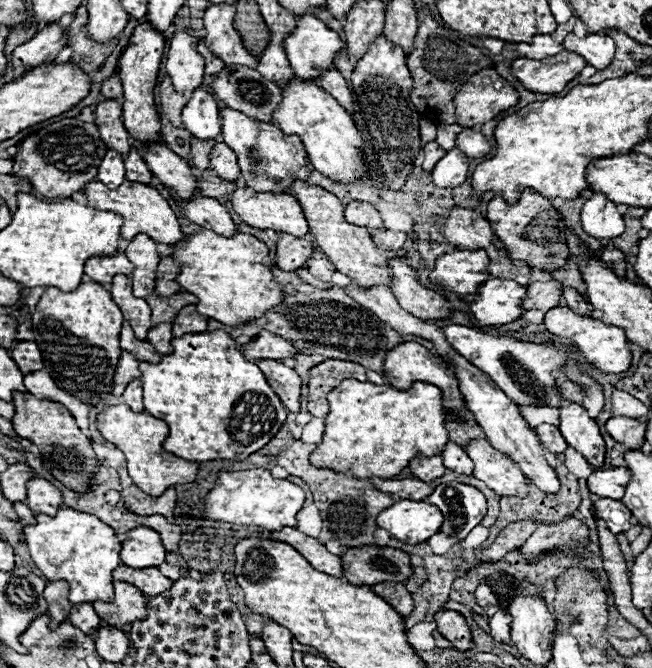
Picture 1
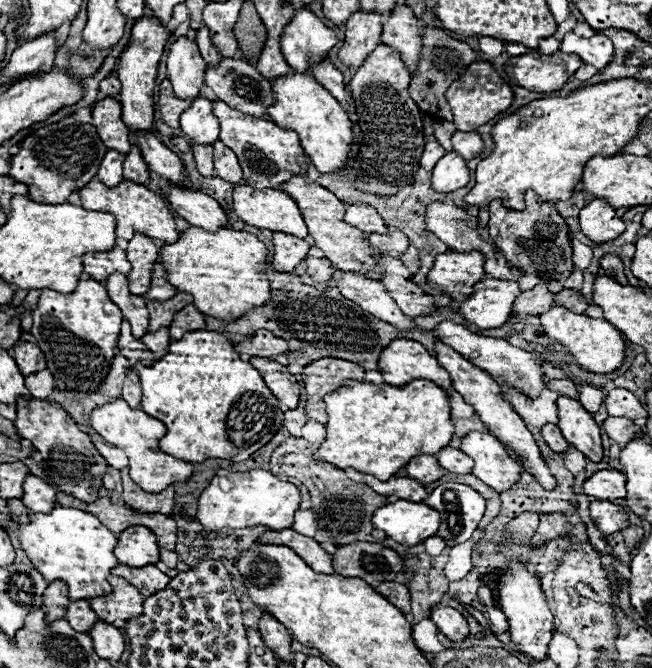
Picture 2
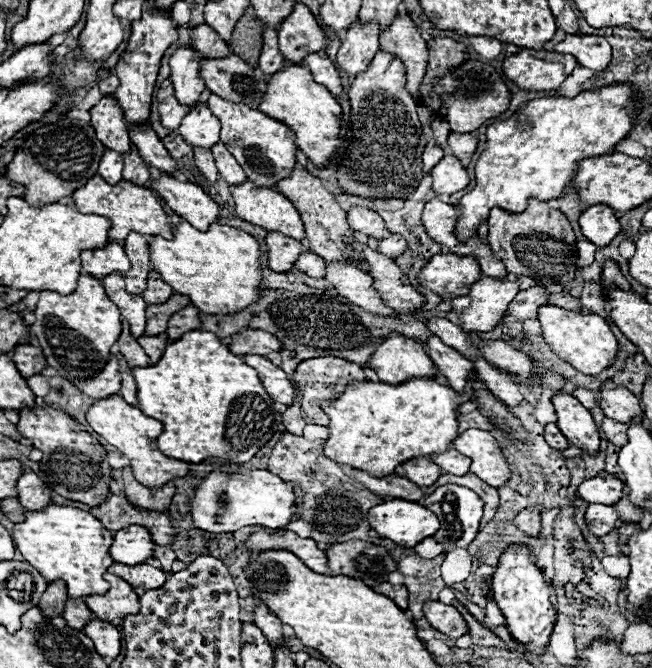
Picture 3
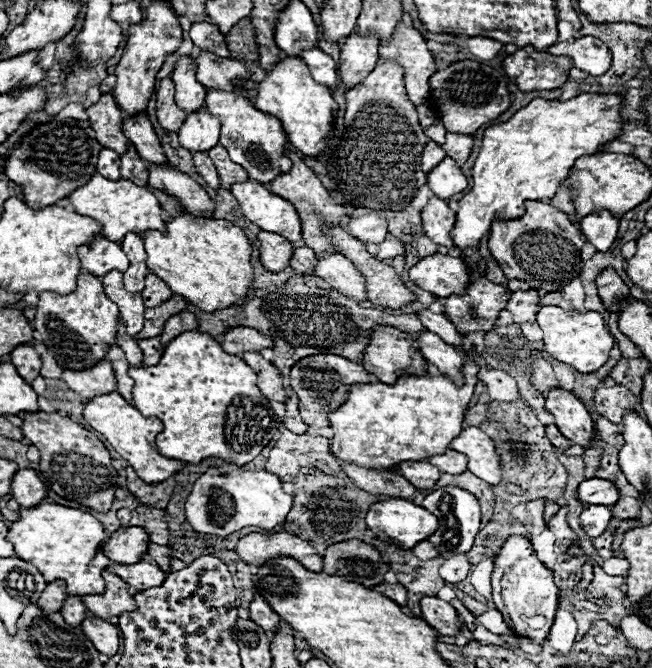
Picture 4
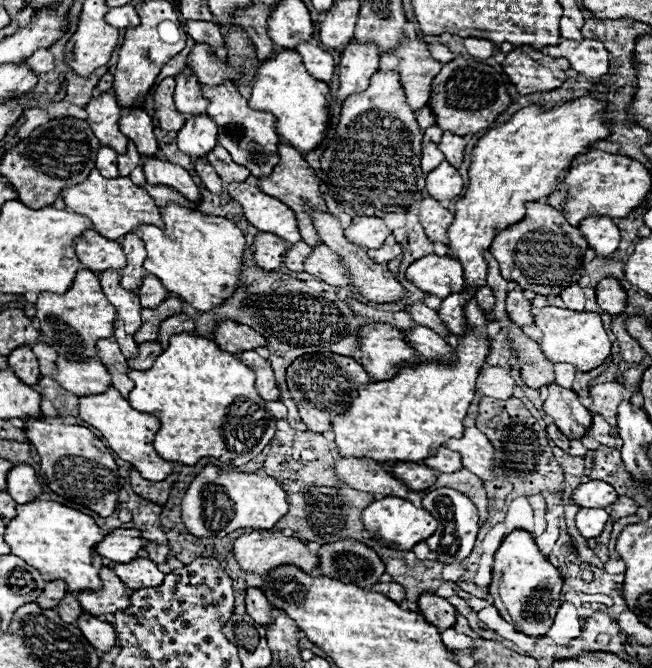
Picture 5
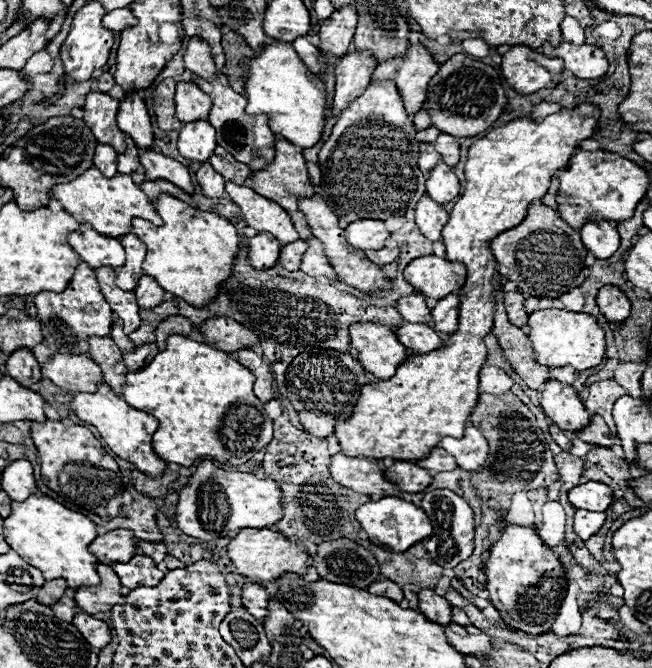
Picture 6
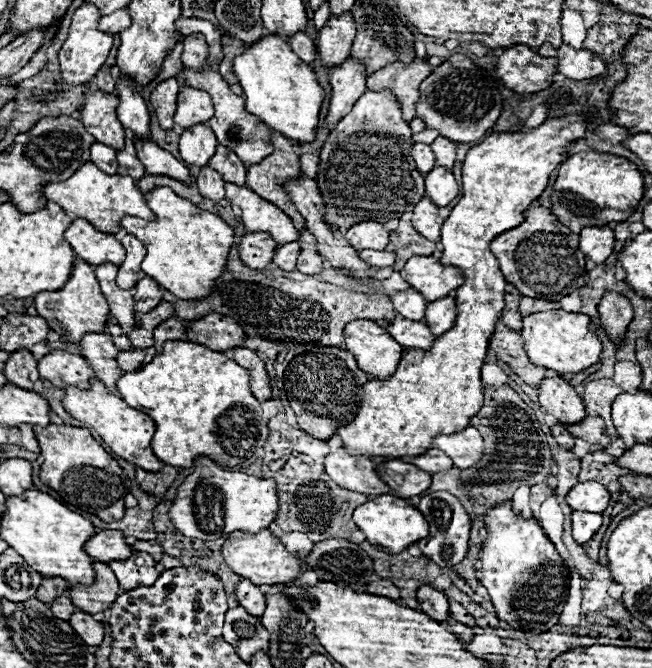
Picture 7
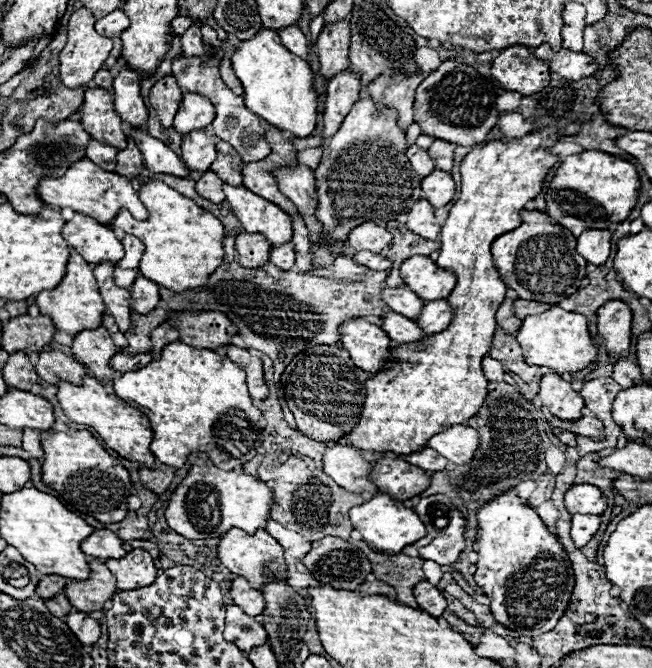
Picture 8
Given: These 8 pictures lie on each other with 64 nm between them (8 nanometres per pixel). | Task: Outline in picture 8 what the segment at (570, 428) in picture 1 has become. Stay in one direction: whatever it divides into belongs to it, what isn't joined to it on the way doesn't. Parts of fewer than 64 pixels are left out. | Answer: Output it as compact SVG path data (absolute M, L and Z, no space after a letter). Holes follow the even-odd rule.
M560 374L542 376L538 398L542 406L560 420L578 420L582 416L584 402L580 394L574 392L570 382L562 380Z

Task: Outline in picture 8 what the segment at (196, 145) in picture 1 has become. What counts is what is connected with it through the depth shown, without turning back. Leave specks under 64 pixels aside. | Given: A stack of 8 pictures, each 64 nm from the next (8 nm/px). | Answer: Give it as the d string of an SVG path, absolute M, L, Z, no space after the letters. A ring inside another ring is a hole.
M208 170L208 172L204 172L204 174L200 176L200 180L196 182L196 192L198 192L202 198L214 202L214 204L220 204L220 202L224 200L222 184L224 184L224 182L220 182L220 178L216 178L216 174L212 174L212 172Z

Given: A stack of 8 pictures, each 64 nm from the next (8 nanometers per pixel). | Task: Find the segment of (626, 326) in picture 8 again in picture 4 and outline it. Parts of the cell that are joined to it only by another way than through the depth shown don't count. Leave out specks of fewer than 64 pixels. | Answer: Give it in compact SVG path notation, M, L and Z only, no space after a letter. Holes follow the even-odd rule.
M614 268L604 270L604 274L600 274L600 278L596 278L596 284L598 284L600 298L608 310L614 310L618 300L630 292L630 288L622 282L622 278L616 274Z

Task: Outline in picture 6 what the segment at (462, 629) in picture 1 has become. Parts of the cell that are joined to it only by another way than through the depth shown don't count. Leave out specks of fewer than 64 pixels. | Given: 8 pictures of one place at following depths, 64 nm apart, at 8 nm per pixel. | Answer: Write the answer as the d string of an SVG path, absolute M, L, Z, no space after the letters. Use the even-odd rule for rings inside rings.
M428 588L420 590L418 600L420 600L420 612L428 620L440 626L448 626L452 622L452 606L446 602L446 598L434 594L434 590L428 590Z

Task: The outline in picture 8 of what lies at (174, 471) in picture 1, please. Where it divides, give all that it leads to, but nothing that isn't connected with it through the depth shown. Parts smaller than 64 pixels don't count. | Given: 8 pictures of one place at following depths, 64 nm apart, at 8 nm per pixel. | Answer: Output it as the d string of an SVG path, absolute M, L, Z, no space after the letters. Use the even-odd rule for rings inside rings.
M92 376L84 378L84 386L74 386L70 382L60 382L58 384L58 402L64 410L64 414L76 422L76 424L86 424L94 428L102 440L112 448L118 456L138 462L140 466L154 468L154 454L150 452L150 442L152 442L152 426L150 420L144 412L128 406L124 400L120 400L116 394L108 394L106 388Z

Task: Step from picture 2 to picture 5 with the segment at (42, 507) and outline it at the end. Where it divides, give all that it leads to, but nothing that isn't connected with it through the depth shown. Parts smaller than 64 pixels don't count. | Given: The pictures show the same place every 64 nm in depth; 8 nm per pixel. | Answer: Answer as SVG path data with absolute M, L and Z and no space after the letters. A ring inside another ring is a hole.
M18 464L8 472L6 492L14 498L16 504L24 504L24 502L36 500L42 494L42 484L38 482L32 466Z

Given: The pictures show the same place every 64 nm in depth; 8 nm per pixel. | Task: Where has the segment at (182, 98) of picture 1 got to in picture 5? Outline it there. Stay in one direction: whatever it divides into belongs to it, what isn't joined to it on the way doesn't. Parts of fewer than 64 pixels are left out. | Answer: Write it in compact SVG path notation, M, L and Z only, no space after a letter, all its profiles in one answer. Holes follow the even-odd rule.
M164 78L154 92L154 106L156 106L156 118L160 122L162 130L174 130L178 132L184 126L184 116L174 108L174 78Z

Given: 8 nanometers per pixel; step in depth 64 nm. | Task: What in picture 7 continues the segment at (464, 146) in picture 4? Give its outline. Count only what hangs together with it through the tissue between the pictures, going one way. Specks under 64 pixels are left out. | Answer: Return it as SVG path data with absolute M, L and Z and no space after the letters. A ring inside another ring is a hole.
M438 136L432 144L430 144L432 152L436 154L436 162L444 168L452 168L456 162L456 144L450 138Z

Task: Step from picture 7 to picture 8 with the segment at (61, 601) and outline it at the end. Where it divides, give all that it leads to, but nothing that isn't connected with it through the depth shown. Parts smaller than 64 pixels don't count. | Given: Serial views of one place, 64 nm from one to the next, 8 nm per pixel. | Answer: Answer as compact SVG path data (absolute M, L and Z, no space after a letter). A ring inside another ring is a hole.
M58 594L50 600L46 600L46 608L50 610L50 614L56 614L56 618L66 618L72 610L72 604L68 602L68 598L64 594Z

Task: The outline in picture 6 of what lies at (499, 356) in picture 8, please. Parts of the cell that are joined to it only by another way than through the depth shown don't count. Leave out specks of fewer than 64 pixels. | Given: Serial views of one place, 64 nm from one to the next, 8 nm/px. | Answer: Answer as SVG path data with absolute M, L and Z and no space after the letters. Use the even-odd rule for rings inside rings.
M494 276L494 282L498 284L496 292L496 310L494 310L494 334L498 338L498 344L502 346L506 360L512 364L512 368L518 372L518 376L534 390L542 388L544 382L550 378L550 366L540 366L536 362L536 354L532 350L530 338L518 328L508 322L506 310L504 310L504 292L502 286L506 280L502 276Z

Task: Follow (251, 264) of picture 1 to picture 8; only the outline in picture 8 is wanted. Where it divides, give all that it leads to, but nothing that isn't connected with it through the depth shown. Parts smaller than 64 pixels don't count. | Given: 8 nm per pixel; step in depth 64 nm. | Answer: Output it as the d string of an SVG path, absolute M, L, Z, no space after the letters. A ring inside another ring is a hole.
M148 182L140 186L138 194L144 206L148 206L150 218L136 220L128 210L120 210L120 214L112 222L112 228L122 228L126 234L138 236L144 242L146 252L140 260L140 272L152 282L168 286L176 292L200 290L200 286L208 282L212 270L216 270L216 266L220 266L220 262L224 260L226 232L222 222L164 182Z

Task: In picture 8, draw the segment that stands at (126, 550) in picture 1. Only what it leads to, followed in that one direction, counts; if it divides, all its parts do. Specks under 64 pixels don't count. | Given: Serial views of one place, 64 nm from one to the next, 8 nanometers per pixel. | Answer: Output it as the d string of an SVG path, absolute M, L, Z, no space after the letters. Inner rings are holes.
M96 530L94 534L90 534L82 544L82 552L98 558L98 560L108 560L108 558L124 558L126 550L122 548L124 542L112 532L112 530Z

